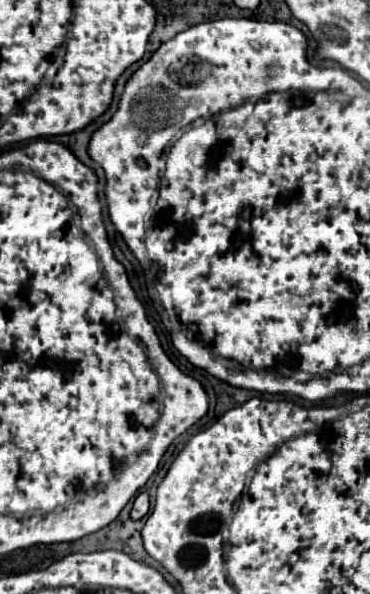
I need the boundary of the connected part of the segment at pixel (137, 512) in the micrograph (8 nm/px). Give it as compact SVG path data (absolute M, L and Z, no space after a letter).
M148 492L138 494L138 498L134 500L134 506L132 506L130 518L132 518L132 520L140 520L142 516L146 516L148 508L150 508L150 498L148 498Z

